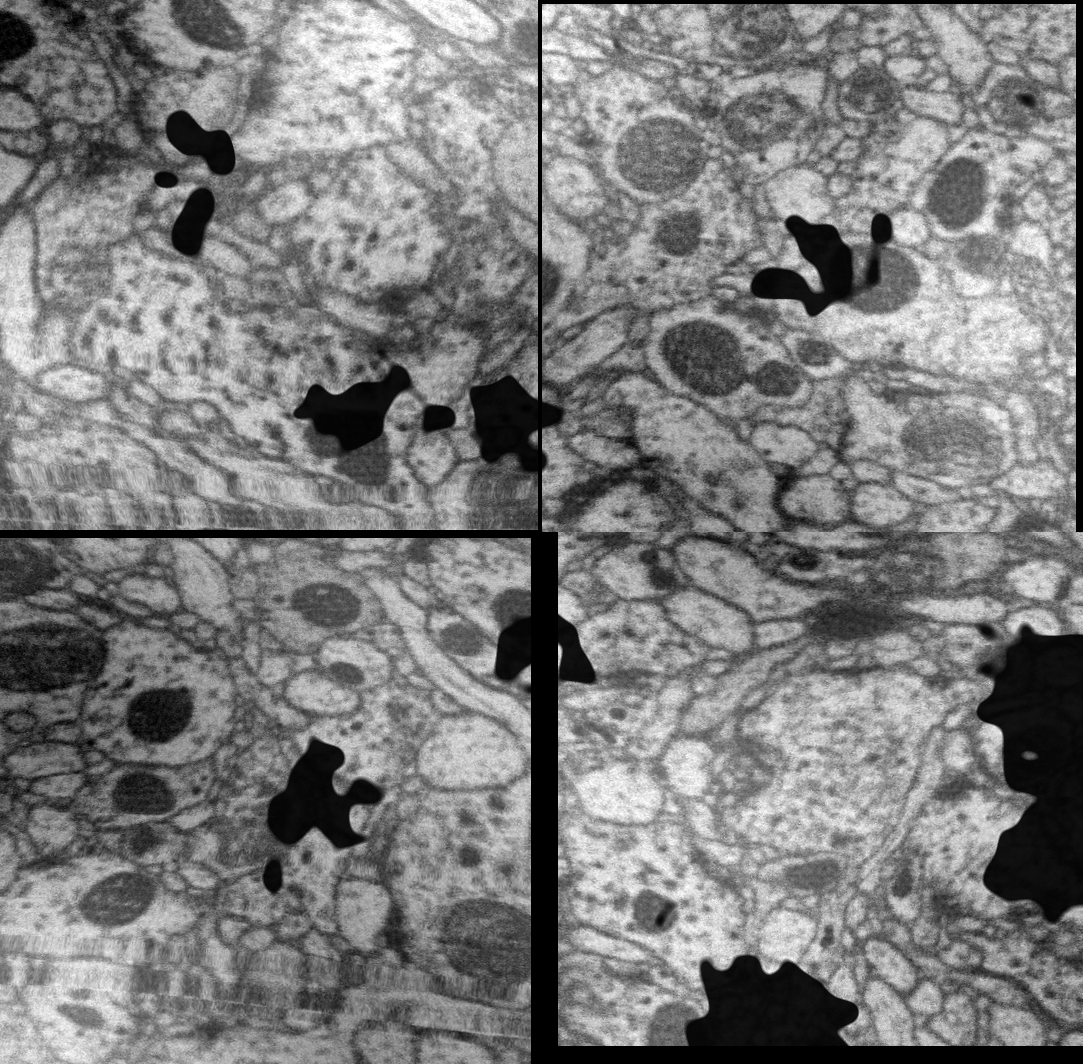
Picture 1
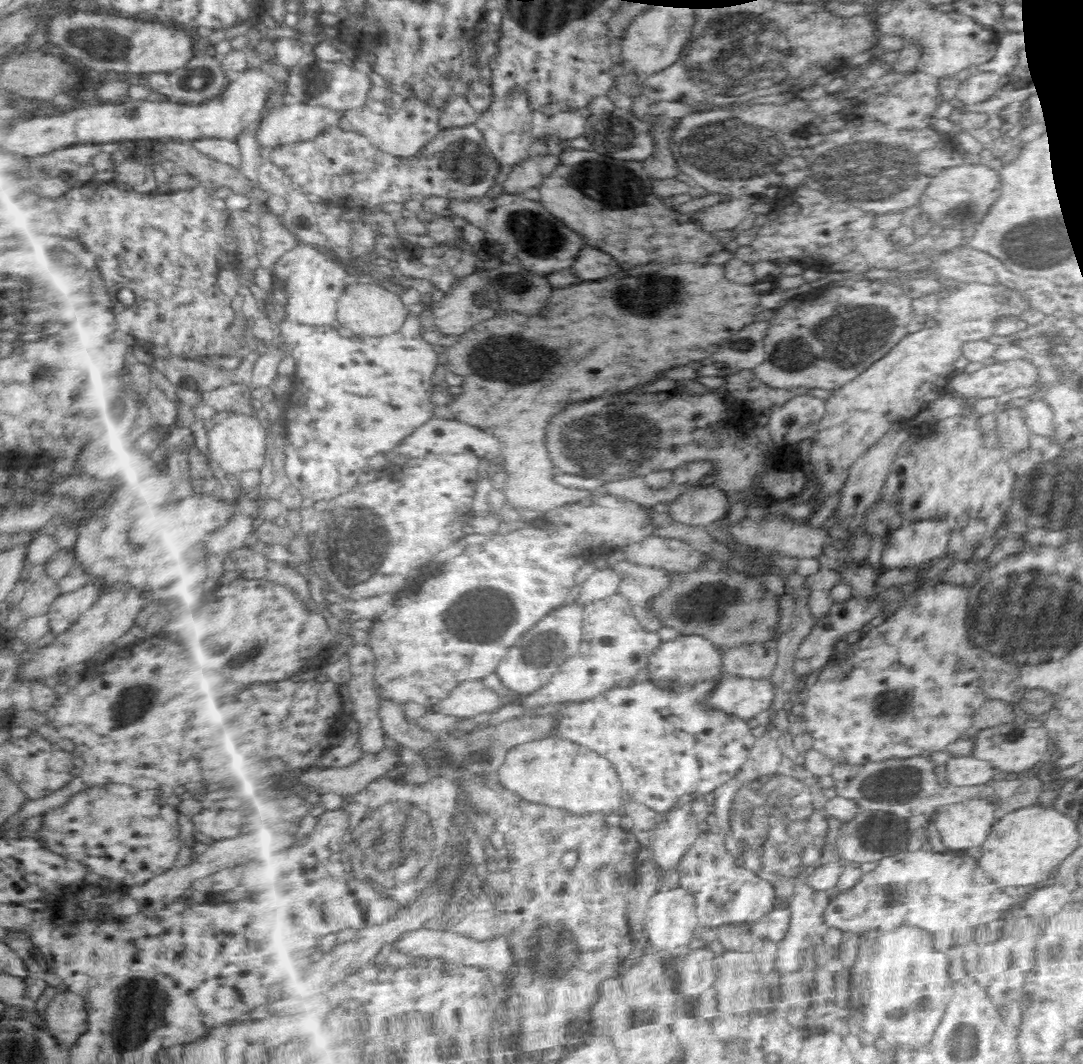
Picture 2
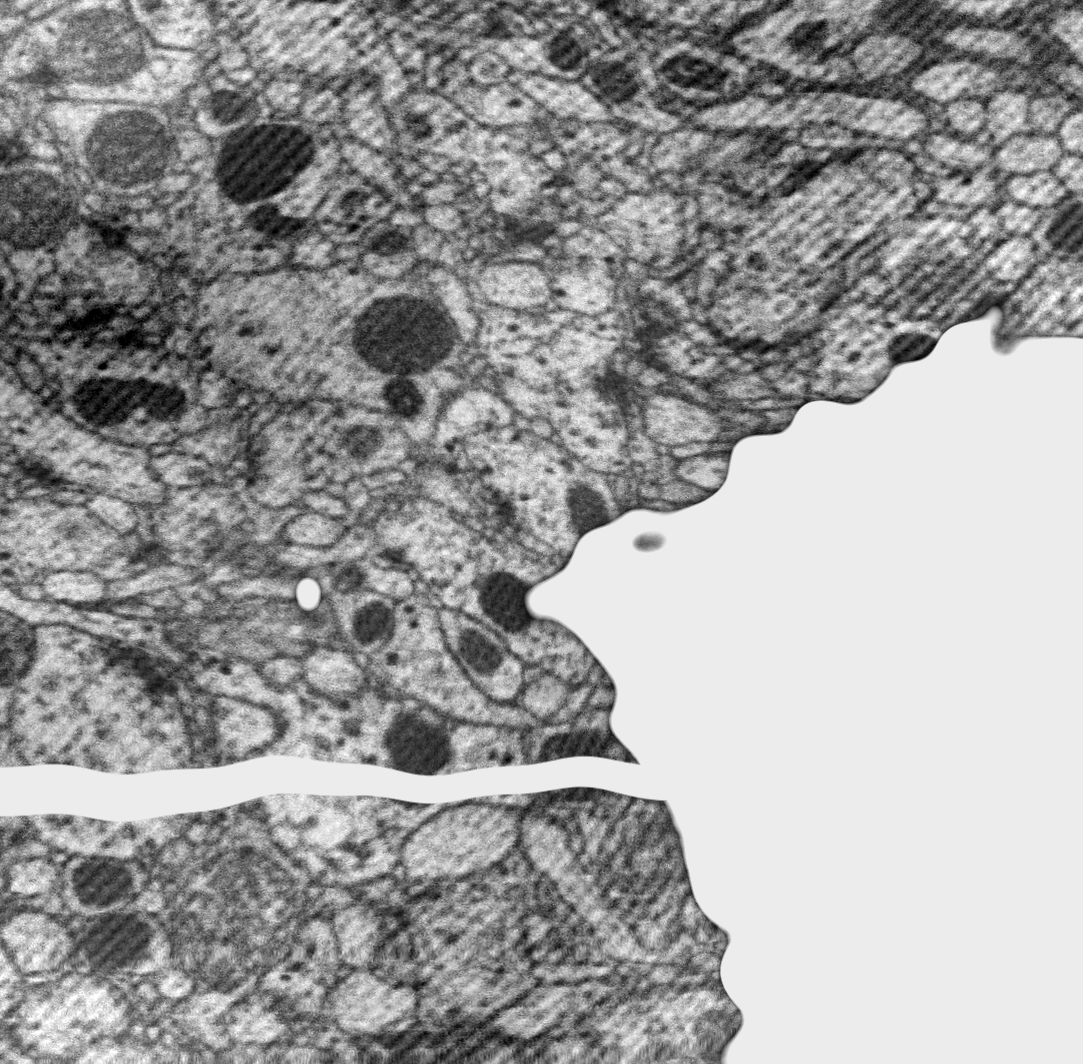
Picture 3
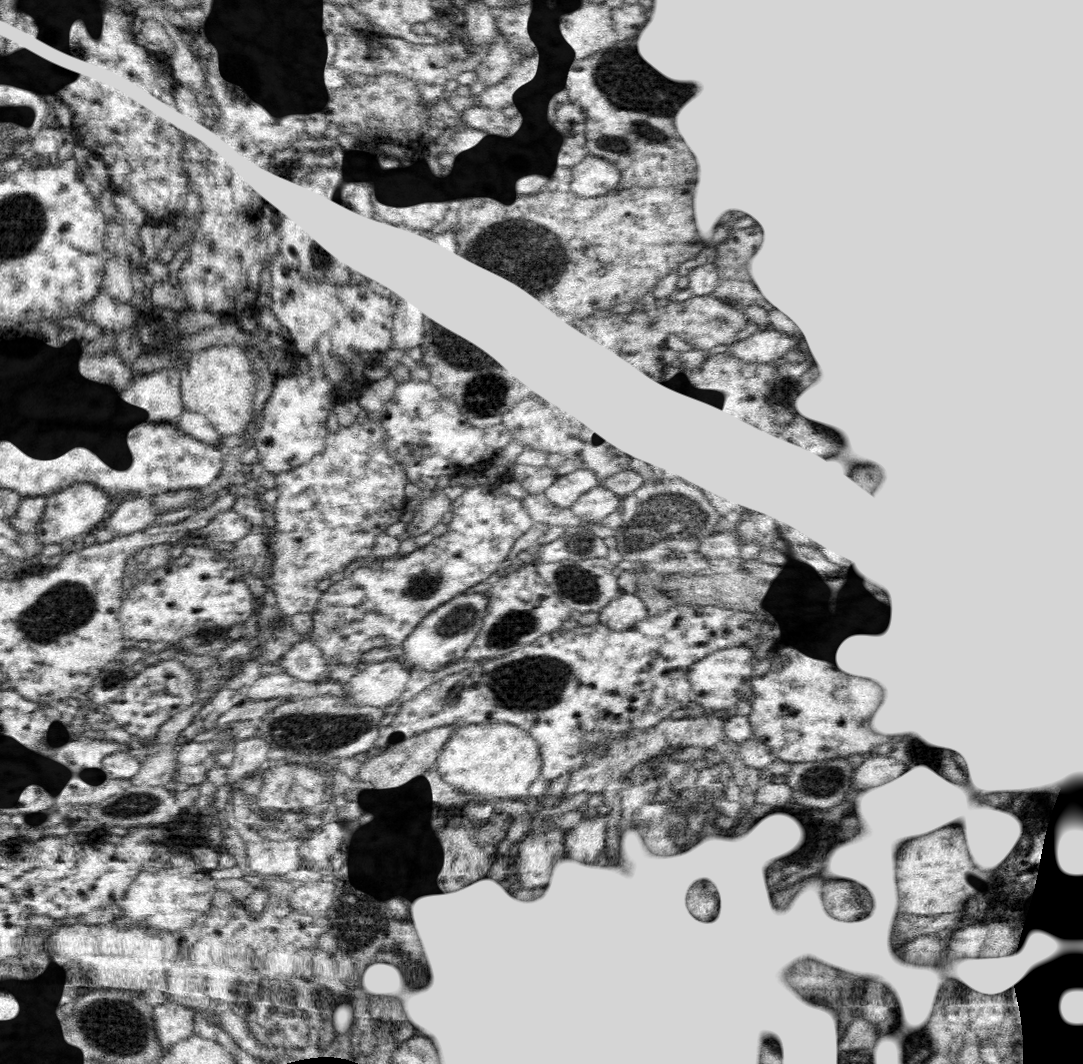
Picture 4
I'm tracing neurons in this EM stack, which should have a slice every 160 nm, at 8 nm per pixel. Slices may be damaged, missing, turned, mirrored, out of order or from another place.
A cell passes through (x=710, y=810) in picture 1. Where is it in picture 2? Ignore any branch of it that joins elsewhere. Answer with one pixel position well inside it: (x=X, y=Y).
(x=264, y=371)

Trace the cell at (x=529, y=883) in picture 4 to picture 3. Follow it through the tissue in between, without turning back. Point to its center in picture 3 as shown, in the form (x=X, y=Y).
(x=359, y=931)

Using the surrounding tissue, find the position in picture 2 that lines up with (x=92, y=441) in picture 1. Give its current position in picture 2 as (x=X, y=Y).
(x=390, y=992)

